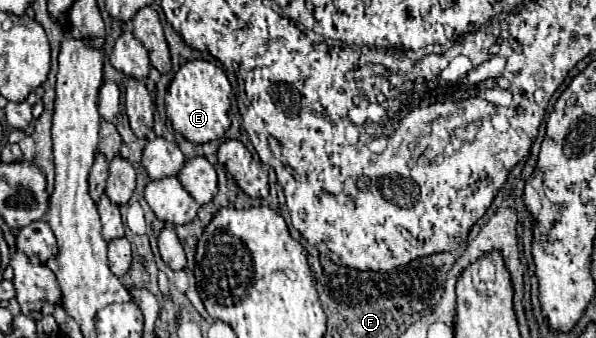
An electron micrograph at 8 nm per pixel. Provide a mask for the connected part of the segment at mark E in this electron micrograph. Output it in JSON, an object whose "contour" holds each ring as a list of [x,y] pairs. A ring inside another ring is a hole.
{"contour":[[[200,59],[188,61],[186,65],[180,67],[180,71],[176,73],[164,97],[166,117],[170,119],[172,127],[178,133],[182,133],[190,143],[196,143],[196,145],[210,143],[214,139],[220,139],[230,127],[230,117],[228,117],[230,93],[232,93],[232,87],[228,83],[228,77],[218,65],[210,61],[200,61]]]}

